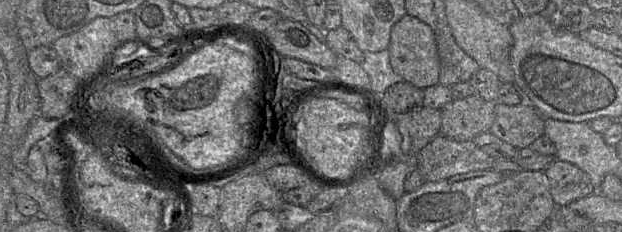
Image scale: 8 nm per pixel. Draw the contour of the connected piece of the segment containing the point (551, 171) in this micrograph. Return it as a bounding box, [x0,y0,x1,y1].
[543,159,596,206]

